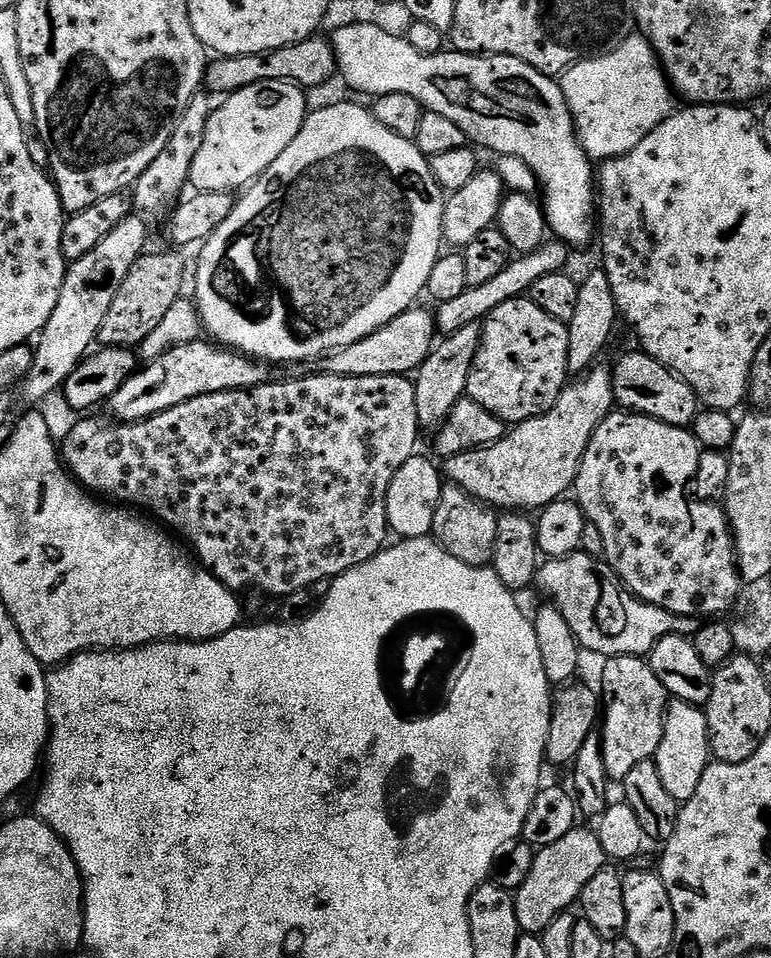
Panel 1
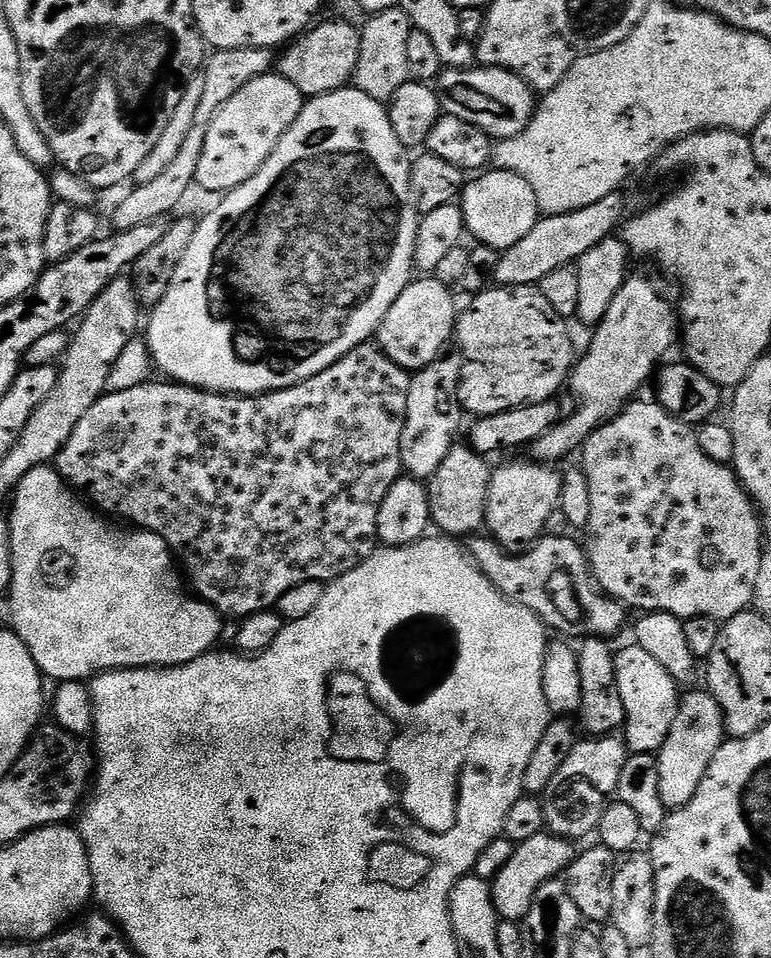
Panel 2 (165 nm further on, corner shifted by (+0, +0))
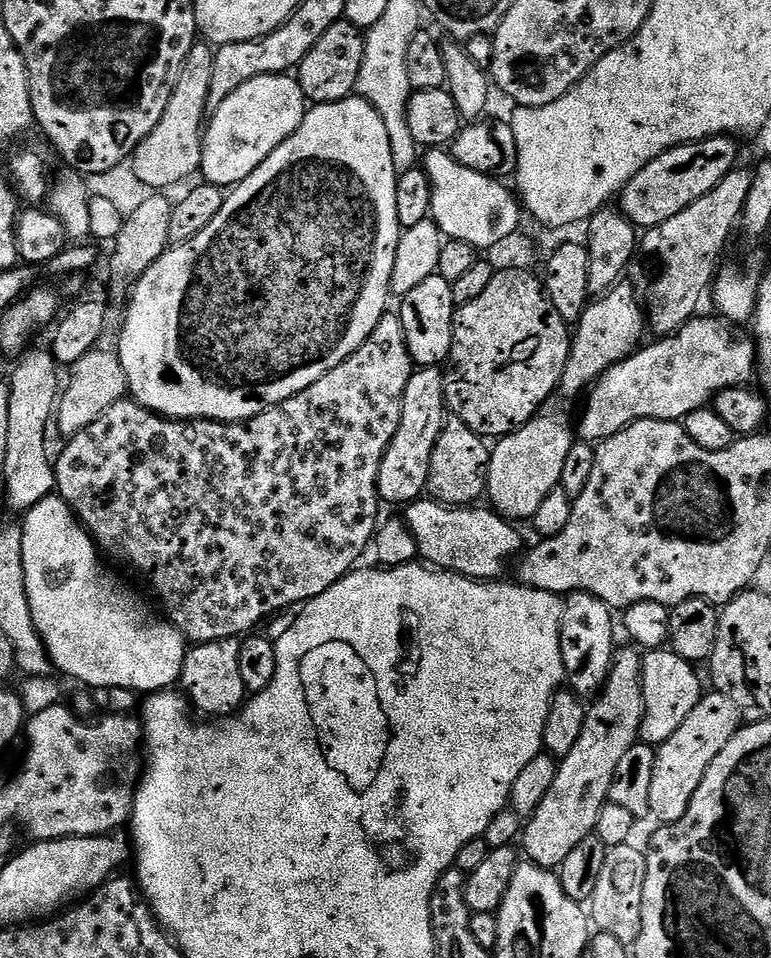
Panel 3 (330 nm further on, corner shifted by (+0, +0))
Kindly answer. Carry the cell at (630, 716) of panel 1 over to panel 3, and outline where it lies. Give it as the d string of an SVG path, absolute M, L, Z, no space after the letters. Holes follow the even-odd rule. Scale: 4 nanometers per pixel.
M667 647L648 650L642 656L642 690L644 691L644 717L640 723L639 739L643 743L659 746L666 742L666 738L670 738L670 734L674 734L674 730L678 730L678 726L682 726L682 722L686 722L686 714L690 714L690 710L694 710L694 706L698 706L702 689L700 689L700 676L697 669L689 660L684 660L677 652L669 650Z

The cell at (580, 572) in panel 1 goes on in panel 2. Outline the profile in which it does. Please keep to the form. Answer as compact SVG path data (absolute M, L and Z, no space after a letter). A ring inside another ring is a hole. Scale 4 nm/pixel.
M477 534L467 541L466 551L507 600L533 612L549 629L577 632L580 638L613 638L624 624L625 605L600 591L587 551L572 539L571 535L545 534L523 554L513 554L501 548L491 535Z

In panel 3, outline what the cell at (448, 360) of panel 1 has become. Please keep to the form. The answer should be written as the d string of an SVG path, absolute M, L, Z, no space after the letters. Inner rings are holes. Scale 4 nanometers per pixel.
M439 367L413 371L404 391L398 434L394 434L386 450L376 483L376 489L385 505L407 506L425 495L430 474L430 458L434 454L438 434L442 434L444 429L445 419L444 372Z

